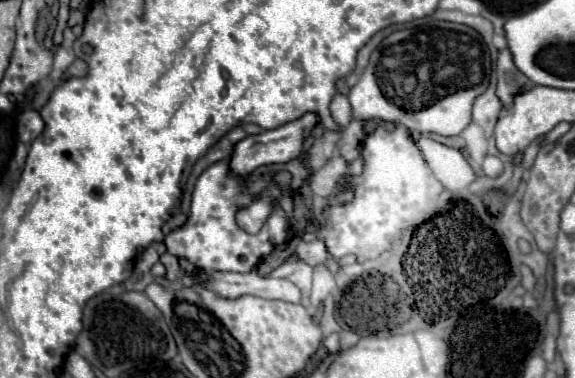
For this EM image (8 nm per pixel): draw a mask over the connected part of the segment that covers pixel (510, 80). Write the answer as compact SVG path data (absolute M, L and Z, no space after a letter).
M502 49L498 55L496 73L498 73L498 91L496 93L502 101L502 105L510 107L512 99L530 87L530 79L516 69L516 65L512 61L512 53L508 49Z

